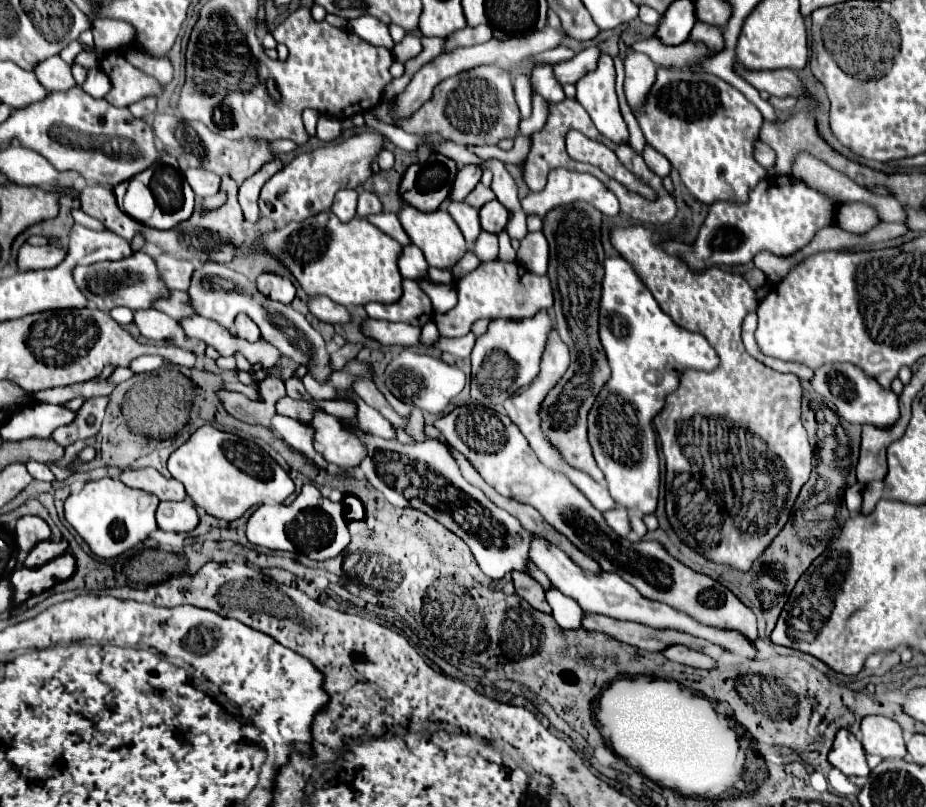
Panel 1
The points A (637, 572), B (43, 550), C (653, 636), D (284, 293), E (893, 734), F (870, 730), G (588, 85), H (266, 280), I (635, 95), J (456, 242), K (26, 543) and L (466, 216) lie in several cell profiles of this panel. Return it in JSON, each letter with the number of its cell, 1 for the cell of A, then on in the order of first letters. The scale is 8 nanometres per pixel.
{"A":1,"B":2,"C":3,"D":4,"E":5,"F":5,"G":6,"H":4,"I":7,"J":8,"K":9,"L":10}

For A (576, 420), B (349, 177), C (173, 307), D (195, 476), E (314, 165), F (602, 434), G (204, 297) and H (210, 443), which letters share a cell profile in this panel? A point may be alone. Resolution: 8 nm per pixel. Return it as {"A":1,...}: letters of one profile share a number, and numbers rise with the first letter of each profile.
{"A":1,"B":2,"C":3,"D":4,"E":2,"F":5,"G":6,"H":4}

